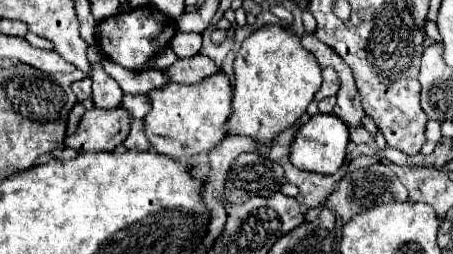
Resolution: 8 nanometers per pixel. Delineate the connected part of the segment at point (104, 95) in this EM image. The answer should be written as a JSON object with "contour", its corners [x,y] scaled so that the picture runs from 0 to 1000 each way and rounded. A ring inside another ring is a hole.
{"contour":[[[203,220],[199,260],[203,260],[203,394],[208,394],[208,417],[225,425],[225,433],[256,425],[274,378],[269,346],[260,339],[260,323],[252,307],[243,307],[230,283],[221,220]]]}

